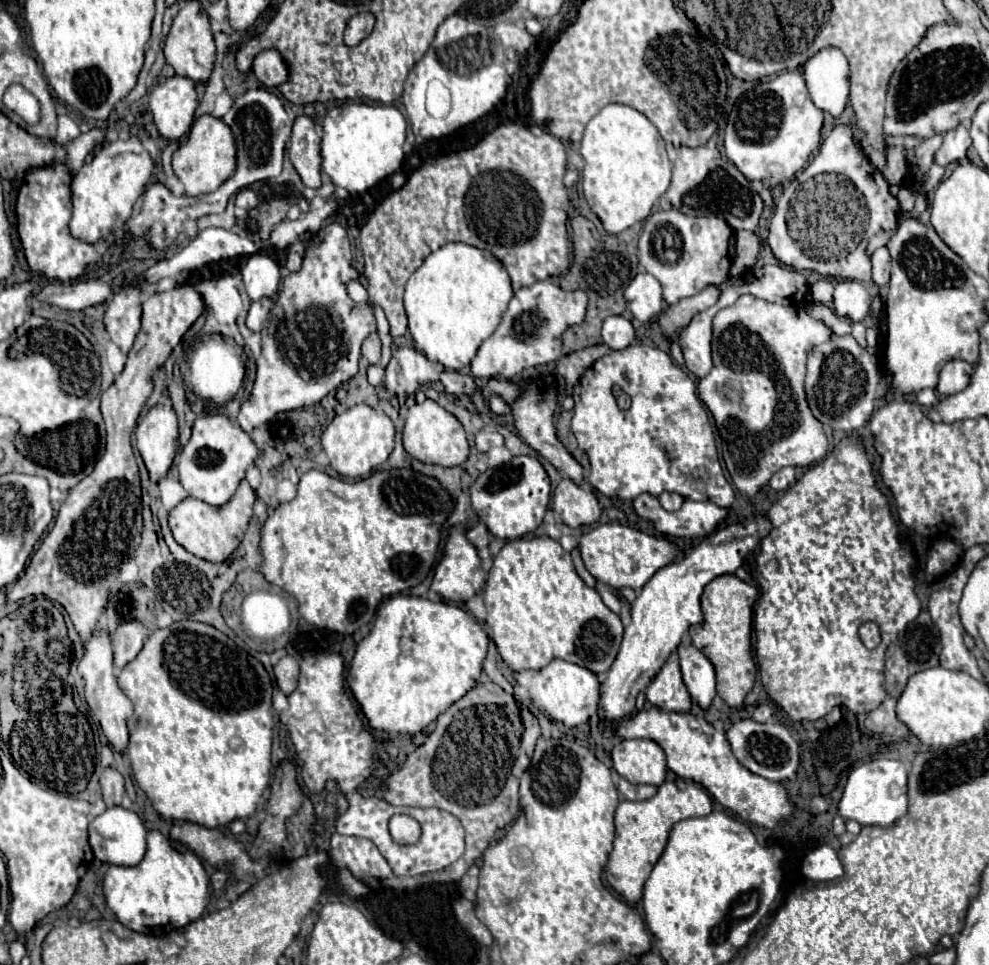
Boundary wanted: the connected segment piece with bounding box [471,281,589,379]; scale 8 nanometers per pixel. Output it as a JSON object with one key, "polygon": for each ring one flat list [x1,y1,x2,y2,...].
{"polygon":[[537,281,531,287,521,287,509,301,495,333,481,343,475,359,471,361,471,375,479,379,515,379,531,369,555,363,563,355,563,333,571,325,583,323,587,303,589,299,581,289,565,291,551,281]]}

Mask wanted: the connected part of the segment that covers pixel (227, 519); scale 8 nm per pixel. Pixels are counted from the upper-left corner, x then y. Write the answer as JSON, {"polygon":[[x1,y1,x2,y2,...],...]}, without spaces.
{"polygon":[[243,479,239,483,239,487,237,487,237,493,231,497,231,501,221,505,221,507,207,505,207,503,195,499,195,497,183,499,175,509,171,509,169,527,173,531,175,541,179,545,183,545,189,553,193,553,193,555,197,555,199,559,205,559,205,561,221,563,241,543,241,539,243,539,243,535,247,531,247,523,249,523,249,519,253,515,253,501,255,501,255,491]]}

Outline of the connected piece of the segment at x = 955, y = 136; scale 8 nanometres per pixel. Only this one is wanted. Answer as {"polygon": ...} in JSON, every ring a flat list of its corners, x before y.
{"polygon":[[959,125,957,129,943,135,943,145,935,151,933,159,935,159,937,165,945,167,949,163,955,163,955,161,963,159,969,147,971,147,969,131,963,125]]}

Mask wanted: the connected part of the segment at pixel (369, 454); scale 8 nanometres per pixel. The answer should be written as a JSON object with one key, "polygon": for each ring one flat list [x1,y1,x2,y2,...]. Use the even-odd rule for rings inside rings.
{"polygon":[[355,405,345,413,337,415,321,435,321,443,331,461,331,467,339,475,351,479,369,477,379,465,383,465,389,453,393,451,393,439,395,439,393,421,385,413,371,409,369,405]]}

